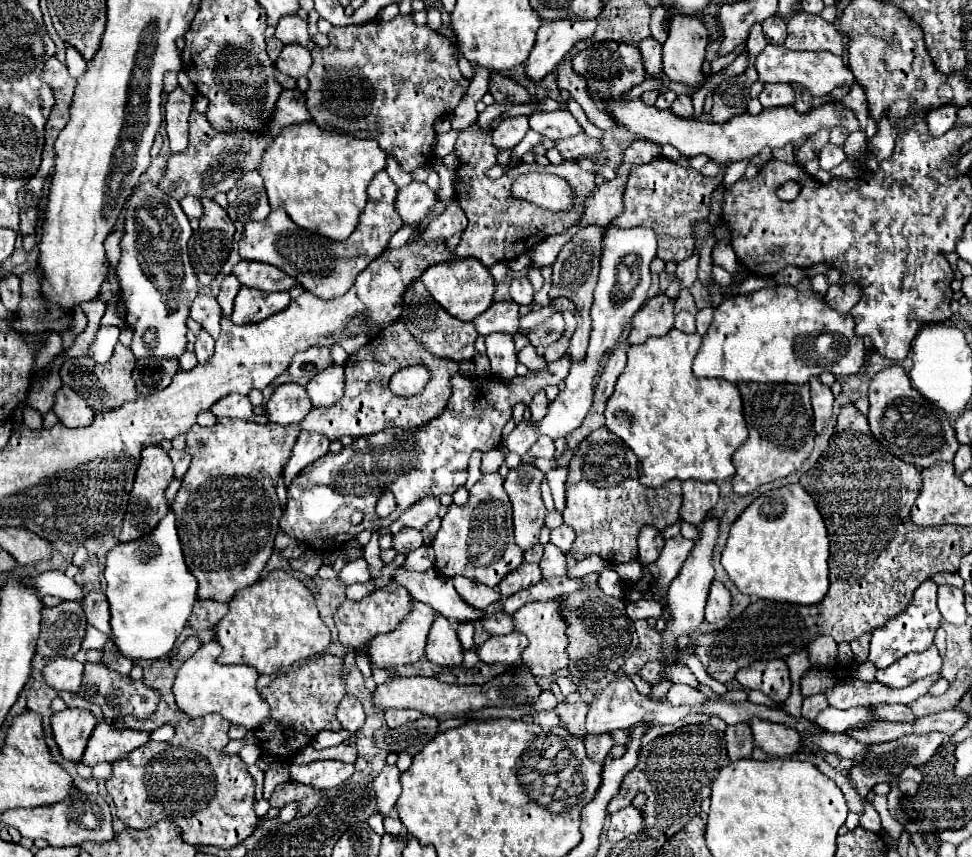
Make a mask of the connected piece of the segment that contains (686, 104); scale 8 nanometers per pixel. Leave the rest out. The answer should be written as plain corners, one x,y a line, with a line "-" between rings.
678,95
678,99
672,103
670,107
676,115
690,119
692,117
692,103
690,103
690,95

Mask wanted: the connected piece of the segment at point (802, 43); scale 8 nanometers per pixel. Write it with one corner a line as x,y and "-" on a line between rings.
800,11
788,21
788,37
784,43
792,51
830,51
834,55
844,53
844,41
840,31
824,21
820,15

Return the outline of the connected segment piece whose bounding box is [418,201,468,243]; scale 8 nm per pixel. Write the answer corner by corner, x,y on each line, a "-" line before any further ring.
452,201
446,211
442,215
438,215
434,221
430,221
420,233
418,239
424,243
432,243
432,241
448,241
452,235
464,231
468,219
464,215
464,211
458,207
456,201

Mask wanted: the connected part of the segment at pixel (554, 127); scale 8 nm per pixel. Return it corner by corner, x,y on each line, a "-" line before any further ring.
532,95
526,105
532,109
530,113
530,129
538,131
542,137
548,139
562,139
562,137
572,137
582,131
578,121
572,117
568,109
560,111
544,111
540,109
540,99

